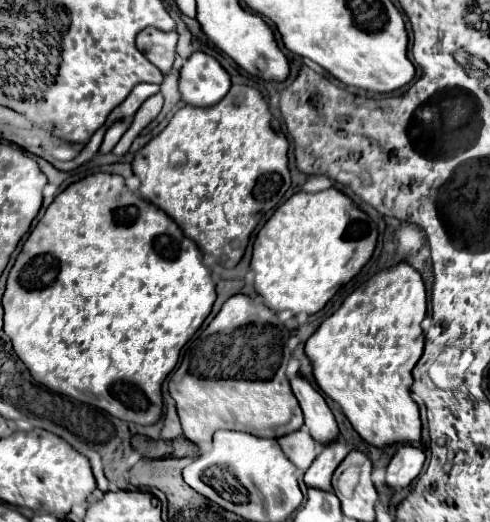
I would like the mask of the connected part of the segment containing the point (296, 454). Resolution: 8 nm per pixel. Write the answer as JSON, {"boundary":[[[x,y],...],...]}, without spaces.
{"boundary":[[[295,431],[279,439],[279,445],[285,457],[297,467],[299,473],[305,473],[313,459],[317,457],[317,441],[305,431]]]}

